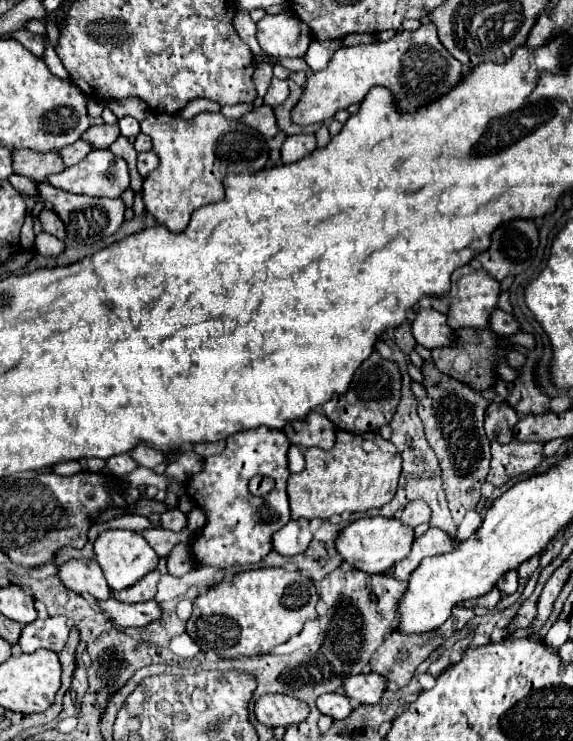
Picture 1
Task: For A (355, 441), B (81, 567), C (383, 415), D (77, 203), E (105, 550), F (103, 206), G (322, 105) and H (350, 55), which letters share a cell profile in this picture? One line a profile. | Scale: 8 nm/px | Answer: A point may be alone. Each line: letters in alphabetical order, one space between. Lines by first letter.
A
B
C
D F
E
G H

